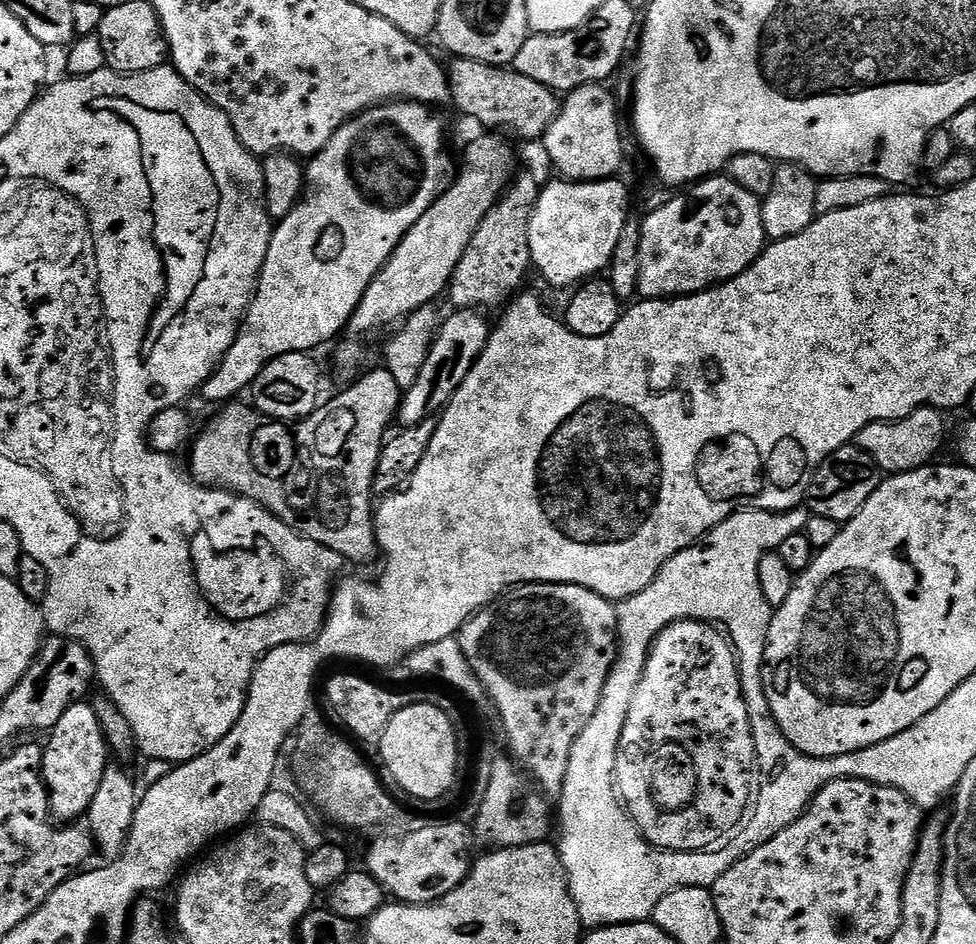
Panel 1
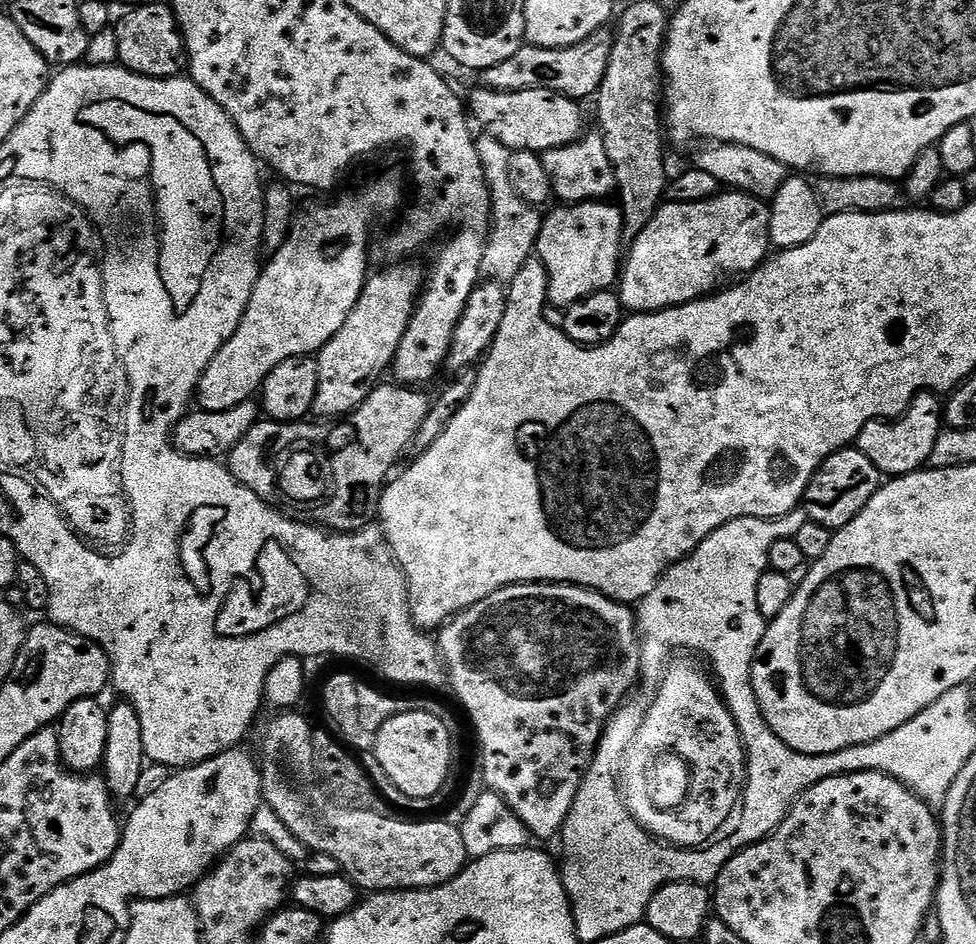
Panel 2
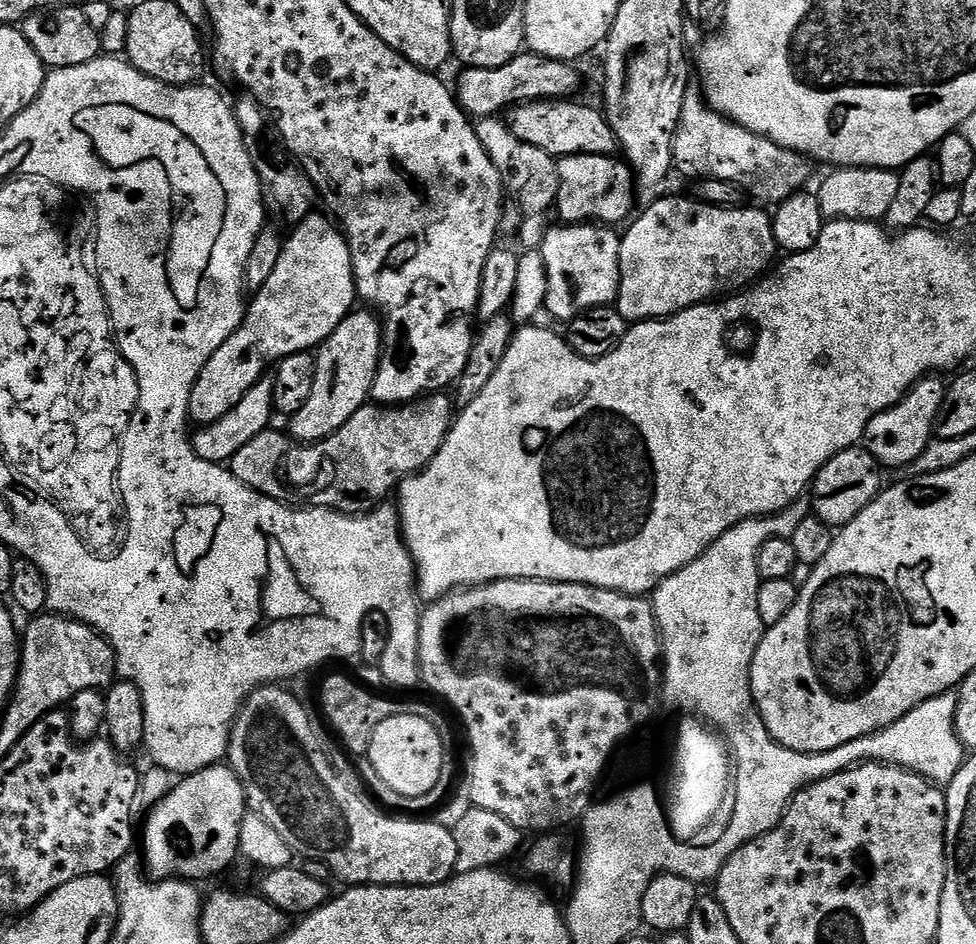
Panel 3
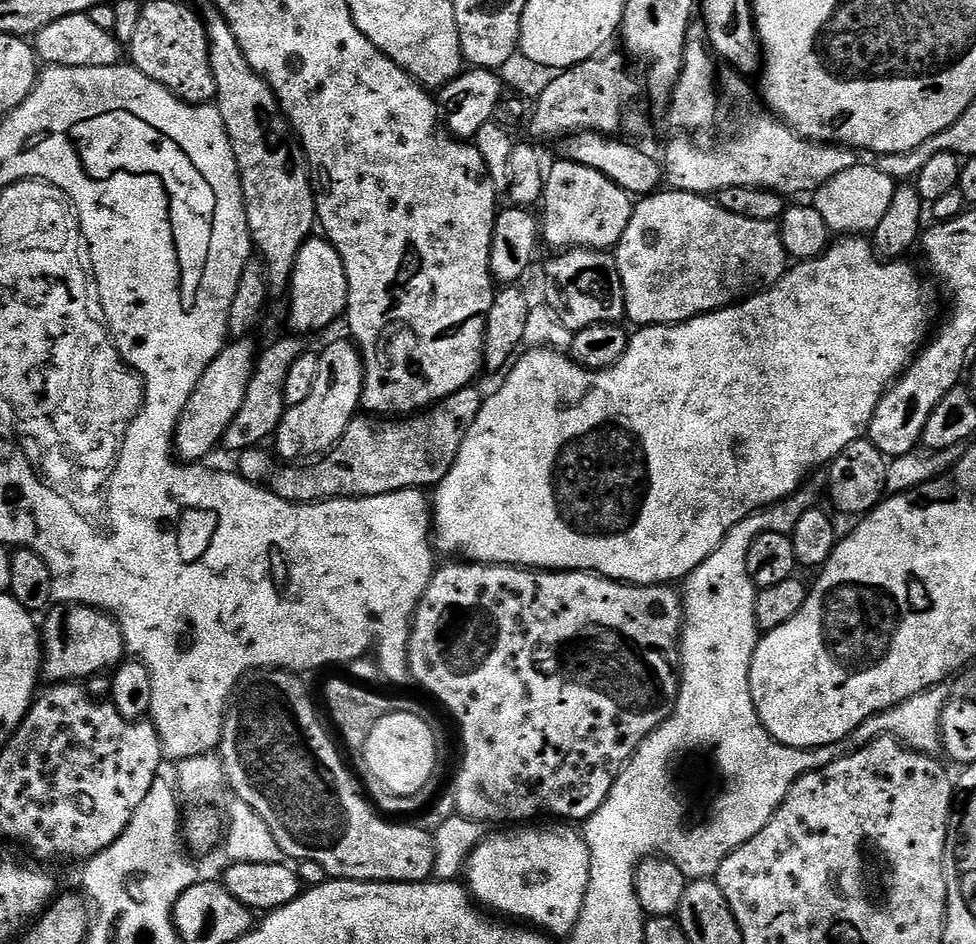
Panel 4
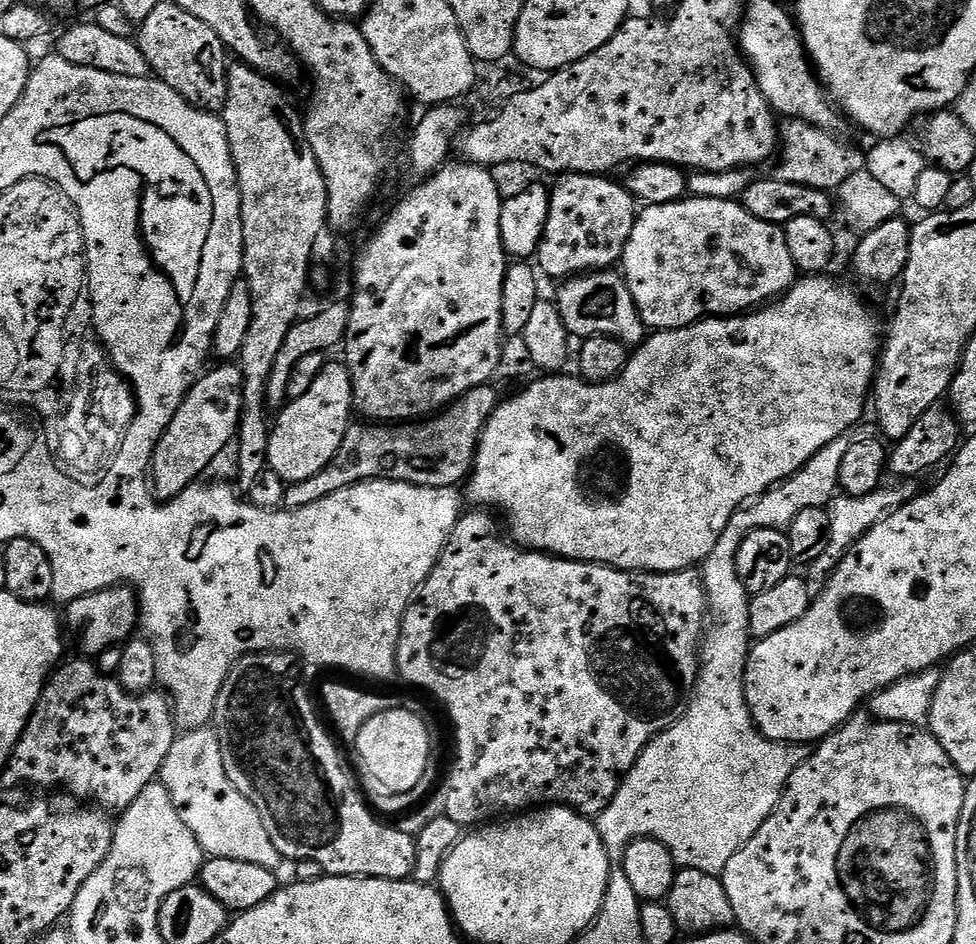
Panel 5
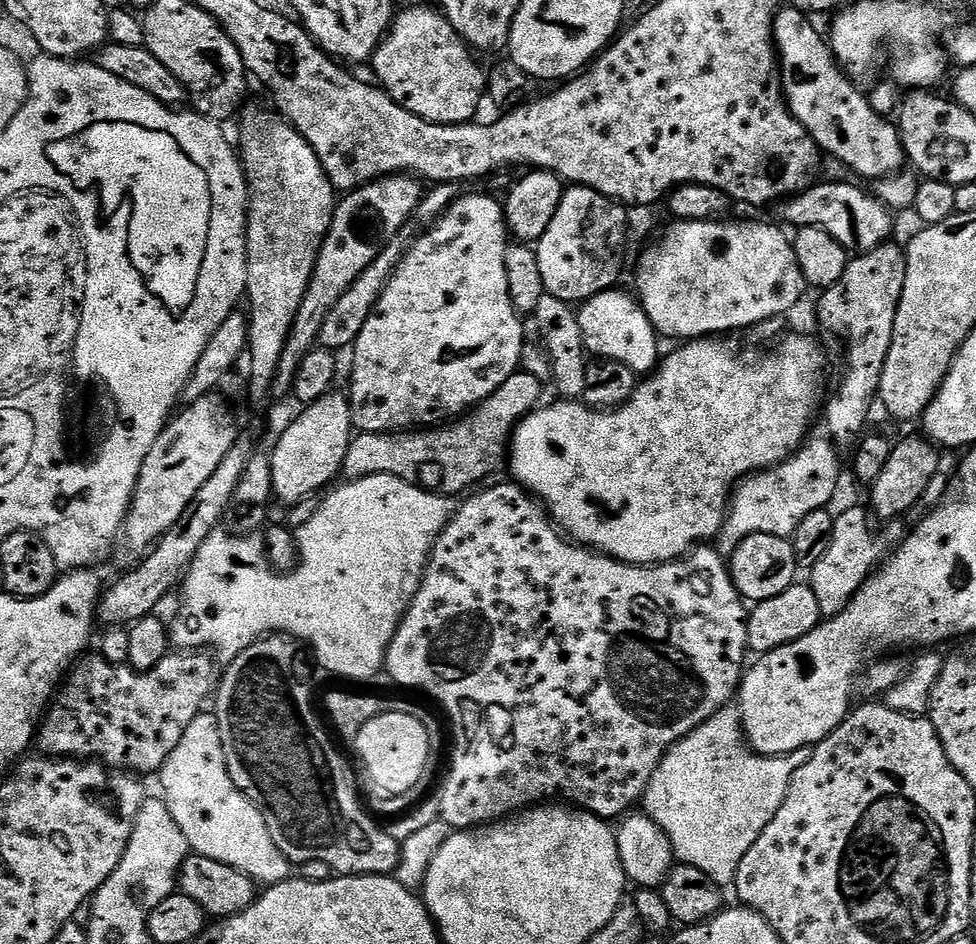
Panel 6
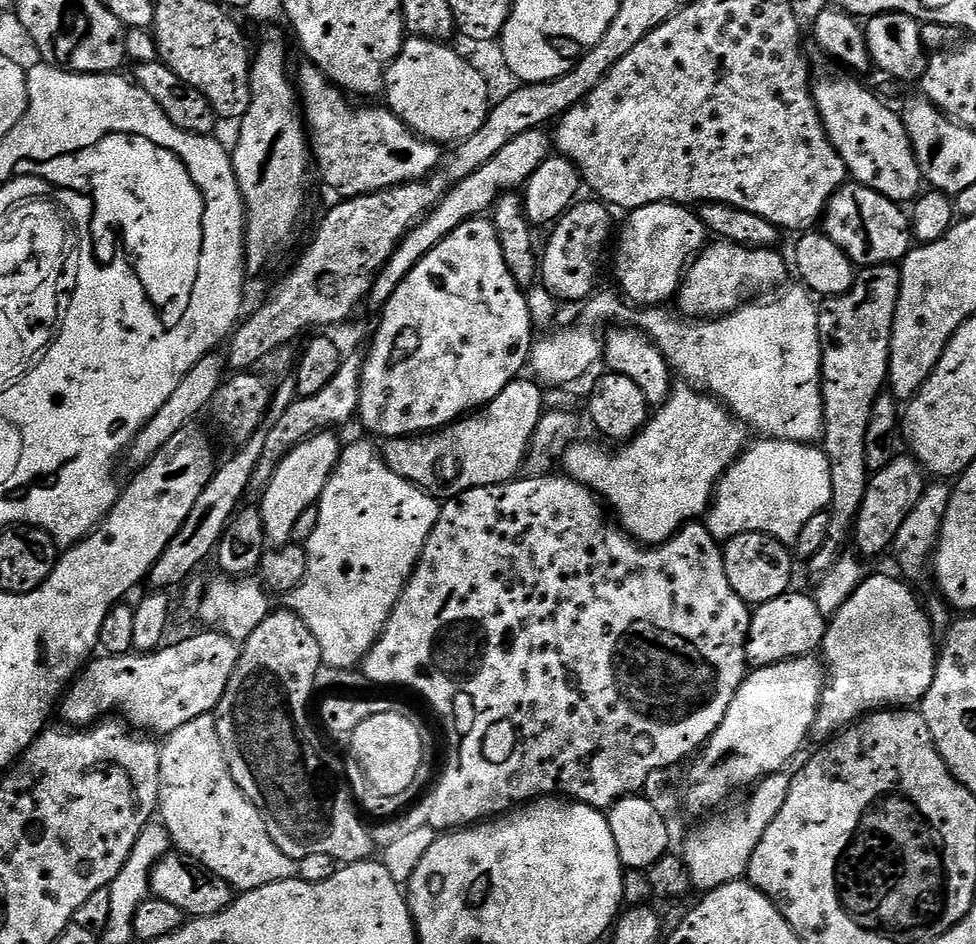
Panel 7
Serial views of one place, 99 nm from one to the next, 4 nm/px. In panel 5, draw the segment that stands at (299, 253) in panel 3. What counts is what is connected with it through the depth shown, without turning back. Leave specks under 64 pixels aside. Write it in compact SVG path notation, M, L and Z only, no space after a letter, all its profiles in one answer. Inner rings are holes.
M224 362L219 366L213 372L205 371L192 385L158 442L152 456L150 484L161 501L173 500L197 483L203 477L200 475L219 458L220 451L236 439L240 411L244 409L244 379L235 363Z

